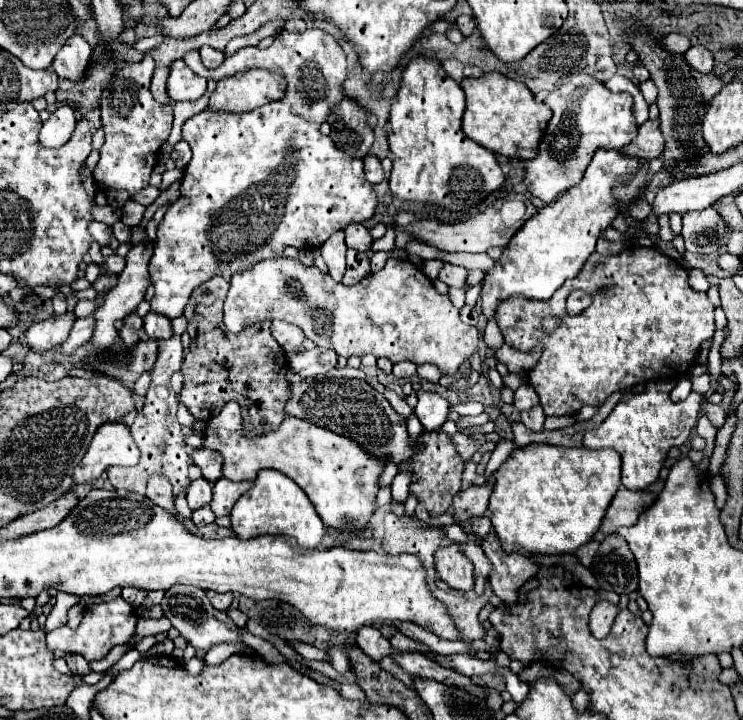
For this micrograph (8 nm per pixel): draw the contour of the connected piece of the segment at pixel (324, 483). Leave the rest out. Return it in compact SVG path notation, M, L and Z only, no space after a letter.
M230 402L222 412L208 420L204 430L204 446L224 456L224 476L234 482L254 482L262 468L272 468L292 478L310 498L324 526L330 530L366 530L376 510L378 478L386 466L386 458L372 456L358 442L338 436L326 428L286 416L278 430L260 438L246 440L242 436L242 418L238 404Z

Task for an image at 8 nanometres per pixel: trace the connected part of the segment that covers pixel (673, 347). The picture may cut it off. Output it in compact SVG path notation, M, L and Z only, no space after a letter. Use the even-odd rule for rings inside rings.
M646 246L628 248L628 250L620 252L618 256L602 256L602 254L598 254L598 252L590 254L590 258L586 260L582 272L580 272L576 278L568 280L568 282L558 290L558 294L554 294L550 300L538 302L538 300L526 300L526 298L522 298L522 296L514 296L514 298L510 298L510 300L504 300L504 302L498 306L496 322L498 322L498 326L500 326L502 334L504 334L504 342L506 342L508 346L520 350L520 352L530 352L532 348L536 348L538 344L542 344L540 360L538 360L538 364L528 372L528 382L530 382L530 384L534 386L534 390L538 392L540 404L542 404L546 416L564 416L564 414L570 416L570 414L576 414L584 404L592 404L592 406L596 404L596 406L600 406L600 404L604 404L604 400L606 400L610 394L620 392L620 390L628 390L628 388L632 388L632 386L638 386L638 384L644 384L644 382L650 382L650 380L656 380L656 378L662 378L662 380L680 380L680 378L684 378L684 376L690 372L690 368L694 366L702 342L710 340L710 338L714 336L714 330L716 330L716 326L714 326L714 306L712 306L712 302L708 300L706 294L694 292L694 290L688 286L688 272L684 270L684 266L678 264L678 262L674 262L674 260L670 260L668 256L660 254L656 248L646 248ZM572 290L584 290L584 292L588 292L588 294L592 296L592 304L590 304L584 312L580 312L580 314L576 314L576 316L570 316L570 314L566 312L566 298L568 298L568 294L570 294ZM544 316L558 316L558 318L562 318L560 328L558 328L554 334L550 334L550 336L546 336L546 334L540 332L540 320L542 320Z

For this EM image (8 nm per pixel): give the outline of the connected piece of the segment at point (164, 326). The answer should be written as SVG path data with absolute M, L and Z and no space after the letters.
M150 312L144 318L144 330L150 338L156 338L156 340L170 338L174 334L172 326L170 326L170 320L166 316L160 316L160 314L154 314L154 312Z

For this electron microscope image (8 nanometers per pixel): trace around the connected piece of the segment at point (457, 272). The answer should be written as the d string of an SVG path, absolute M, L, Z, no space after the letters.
M444 264L438 276L442 282L446 282L450 288L466 288L468 284L468 270L454 264Z

